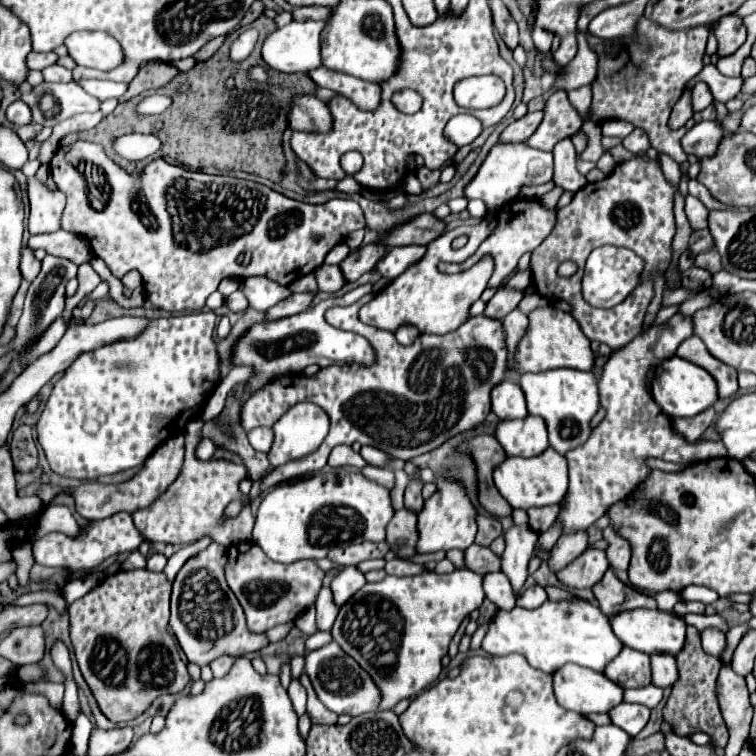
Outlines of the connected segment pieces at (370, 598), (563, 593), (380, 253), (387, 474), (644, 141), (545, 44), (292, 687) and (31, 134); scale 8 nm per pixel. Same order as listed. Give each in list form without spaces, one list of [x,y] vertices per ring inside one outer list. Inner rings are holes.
[[[467,568],[451,574],[427,572],[365,584],[343,608],[331,628],[333,640],[365,668],[383,694],[381,710],[393,708],[403,698],[419,696],[441,672],[441,658],[459,630],[463,618],[477,610],[485,598],[483,576]]]
[[[545,586],[545,592],[549,594],[551,600],[577,600],[579,596],[575,596],[571,590],[565,590],[565,588],[559,588],[559,586]]]
[[[367,244],[367,246],[353,250],[339,264],[343,268],[343,276],[347,278],[347,282],[355,282],[365,272],[371,272],[375,268],[375,264],[379,262],[379,258],[385,256],[385,252],[387,252],[387,248],[383,244]]]
[[[365,466],[361,470],[363,476],[369,476],[369,480],[375,480],[377,484],[381,486],[387,486],[387,488],[393,488],[395,484],[395,478],[393,478],[393,470],[387,470],[387,468],[375,468],[375,466]]]
[[[635,128],[627,138],[623,138],[623,146],[633,154],[643,154],[651,148],[651,142],[643,128]]]
[[[535,28],[532,31],[532,39],[537,50],[549,52],[554,39],[554,34],[542,28]]]
[[[293,678],[287,690],[289,690],[289,698],[291,698],[291,702],[293,702],[293,710],[295,710],[299,716],[305,714],[307,696],[305,696],[305,692],[303,692],[303,686],[299,684],[299,678]]]
[[[31,122],[31,124],[19,126],[19,128],[17,128],[17,134],[19,134],[19,138],[21,138],[23,142],[27,142],[27,140],[35,140],[35,136],[37,136],[41,130],[43,130],[43,126],[41,126],[41,124]]]

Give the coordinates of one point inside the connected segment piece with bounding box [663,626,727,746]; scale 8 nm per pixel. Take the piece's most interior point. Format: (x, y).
(694, 698)

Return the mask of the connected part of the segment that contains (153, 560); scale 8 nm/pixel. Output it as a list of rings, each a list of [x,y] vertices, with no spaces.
[[[154,553],[147,558],[146,569],[154,572],[163,571],[167,563],[167,558],[160,553]]]

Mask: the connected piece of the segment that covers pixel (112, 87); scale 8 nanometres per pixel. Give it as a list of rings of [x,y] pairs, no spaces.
[[[81,80],[79,82],[91,96],[99,98],[99,100],[107,100],[107,98],[121,98],[127,92],[127,84],[119,84],[119,82],[109,82],[109,80]]]

